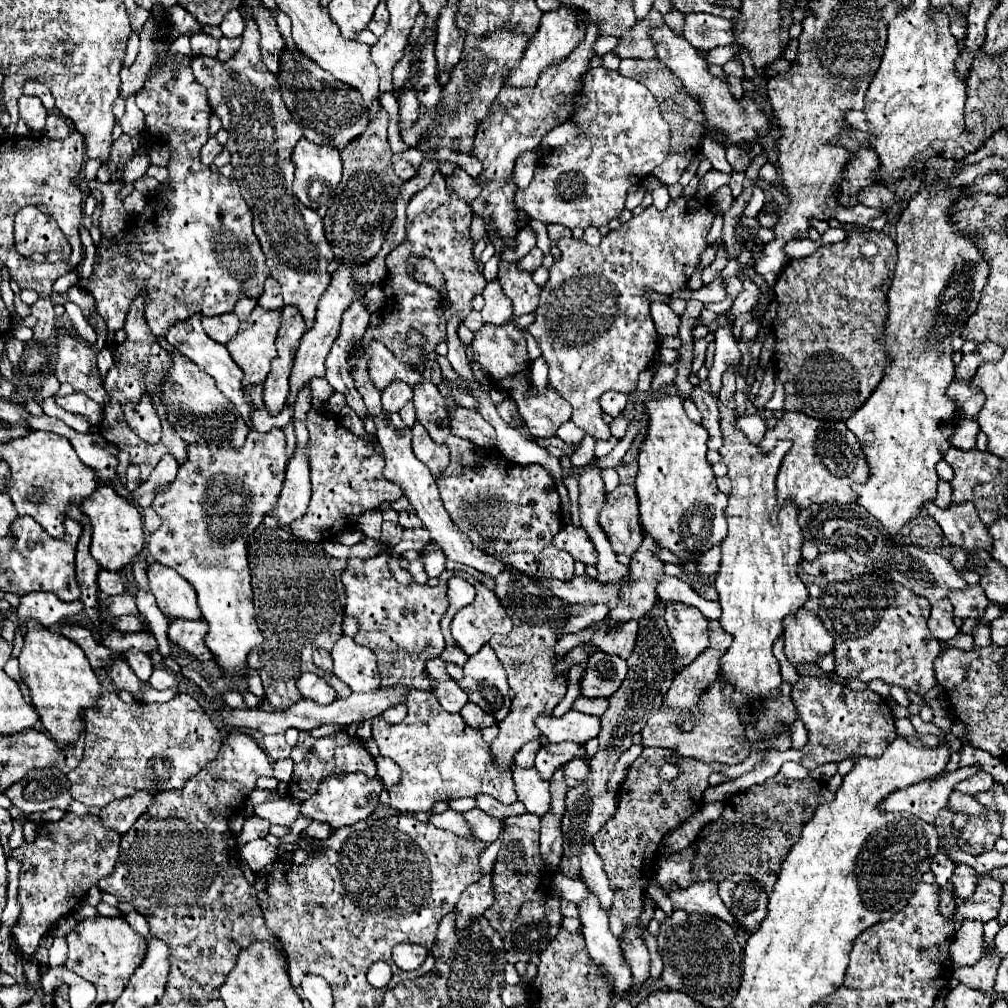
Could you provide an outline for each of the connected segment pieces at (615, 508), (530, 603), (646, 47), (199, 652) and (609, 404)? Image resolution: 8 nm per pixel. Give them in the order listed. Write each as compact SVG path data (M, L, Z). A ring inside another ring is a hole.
M631 446L629 452L625 454L625 458L621 460L621 464L617 466L617 474L619 474L619 486L613 492L607 492L607 500L605 500L605 508L599 514L599 526L605 530L615 554L625 554L625 556L633 556L637 552L637 548L643 542L643 530L639 524L639 504L637 504L637 494L635 494L635 476L637 476L637 454L639 448Z
M501 574L497 580L495 594L503 602L507 614L513 620L513 630L507 636L497 636L491 640L497 658L505 666L509 688L515 692L513 706L509 716L499 724L499 736L493 740L493 754L497 758L497 768L507 770L513 762L515 752L529 740L541 738L541 732L535 728L537 714L551 714L553 708L561 702L567 692L565 678L555 676L553 668L561 660L553 656L553 648L557 644L557 628L563 624L567 616L567 602L549 596L549 592L539 590L533 582L521 582L521 574L505 576Z
M652 7L644 21L637 22L635 26L629 28L629 32L619 36L619 42L613 48L613 54L621 60L623 58L643 58L643 60L653 58L655 46L653 46L653 40L649 38L649 30L653 26L659 27L663 24L662 14Z
M175 618L169 624L169 642L183 648L189 656L197 658L199 662L213 660L213 656L209 654L209 650L205 646L205 635L208 628L204 619L183 620L183 618Z
M609 390L605 392L601 398L599 398L599 404L601 404L601 410L609 416L617 416L625 410L625 404L627 404L627 394L621 394L621 392L615 392L615 390Z

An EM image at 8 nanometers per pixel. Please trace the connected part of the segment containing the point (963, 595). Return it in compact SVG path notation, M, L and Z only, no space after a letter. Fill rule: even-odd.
M969 586L967 590L963 592L951 592L949 594L949 602L953 604L953 610L955 610L955 616L959 618L983 618L985 614L985 608L989 604L985 592L981 590L981 586Z

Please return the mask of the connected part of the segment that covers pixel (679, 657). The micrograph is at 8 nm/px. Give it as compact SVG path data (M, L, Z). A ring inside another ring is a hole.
M669 602L665 622L675 646L675 672L681 672L697 654L701 654L701 650L709 648L707 618L693 606Z

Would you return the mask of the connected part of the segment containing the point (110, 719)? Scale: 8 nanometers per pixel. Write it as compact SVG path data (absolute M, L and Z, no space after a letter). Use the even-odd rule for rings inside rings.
M105 692L97 700L99 710L87 710L85 714L85 754L75 770L67 774L71 782L73 800L83 802L85 806L107 806L113 800L133 796L137 790L163 792L185 786L209 760L217 758L217 752L223 744L221 730L213 724L203 706L189 694L175 696L165 704L143 704L133 702L125 704L117 692Z

